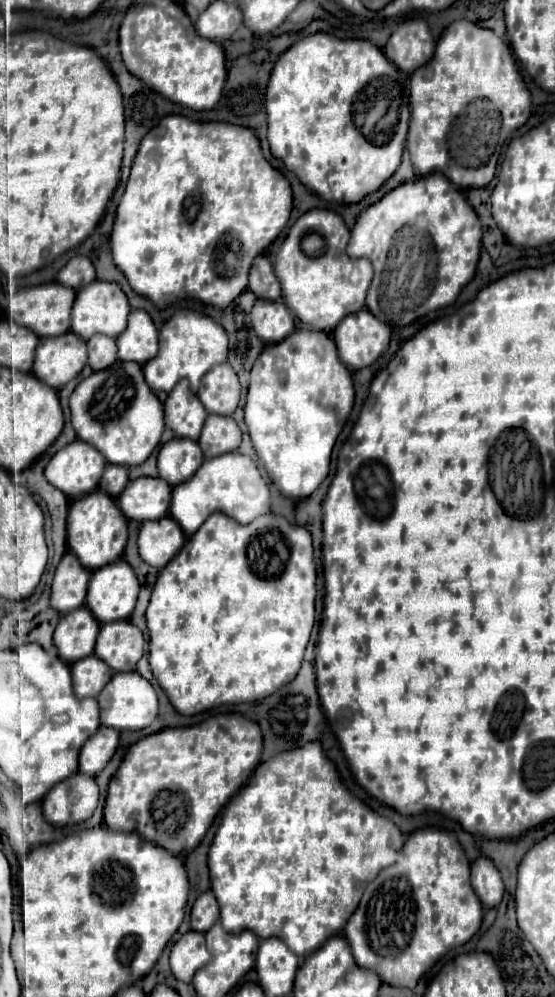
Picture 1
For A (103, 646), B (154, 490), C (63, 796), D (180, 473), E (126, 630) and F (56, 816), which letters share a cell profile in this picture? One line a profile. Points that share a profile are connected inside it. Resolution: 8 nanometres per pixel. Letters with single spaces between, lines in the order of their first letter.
A E
B
C F
D

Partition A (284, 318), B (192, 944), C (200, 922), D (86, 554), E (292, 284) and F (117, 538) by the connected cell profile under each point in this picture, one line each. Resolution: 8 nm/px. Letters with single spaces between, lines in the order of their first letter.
A
B
C
D F
E

